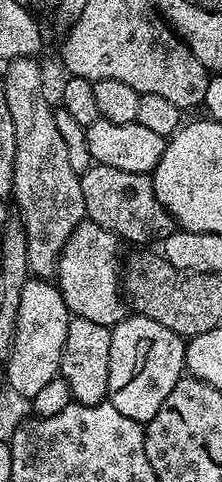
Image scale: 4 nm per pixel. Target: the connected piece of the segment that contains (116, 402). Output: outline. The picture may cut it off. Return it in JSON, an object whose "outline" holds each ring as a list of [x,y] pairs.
{"outline":[[[128,314],[120,324],[111,329],[109,342],[109,386],[107,387],[106,403],[112,404],[125,418],[133,418],[141,425],[161,410],[161,402],[169,398],[169,390],[177,386],[177,382],[185,375],[185,354],[187,346],[184,337],[178,336],[173,330],[161,326],[161,322],[153,322],[153,318],[145,318],[138,314]]]}

